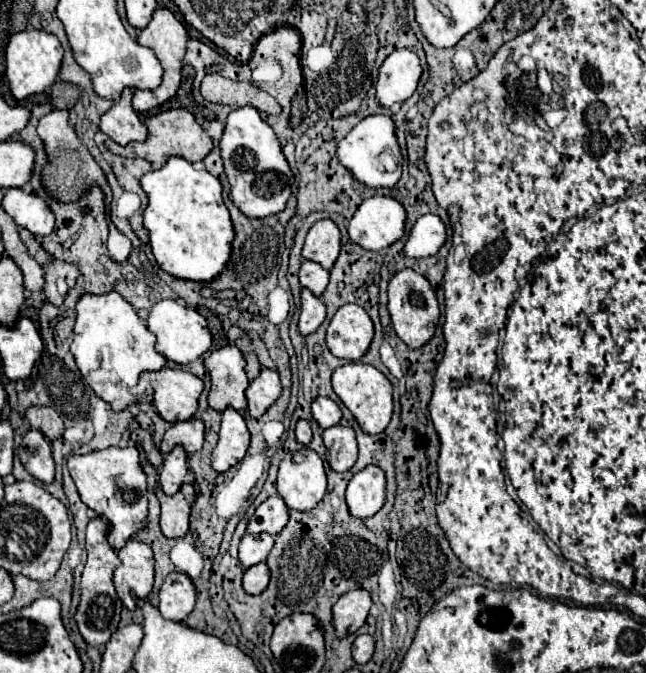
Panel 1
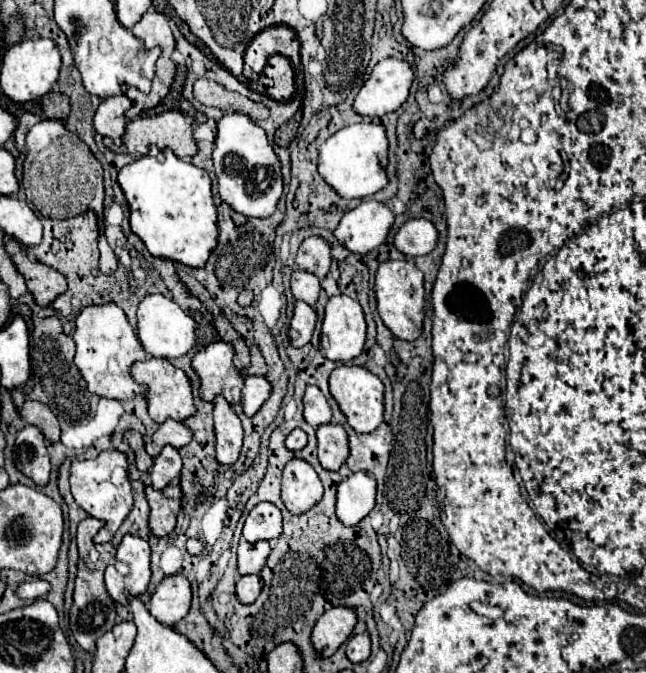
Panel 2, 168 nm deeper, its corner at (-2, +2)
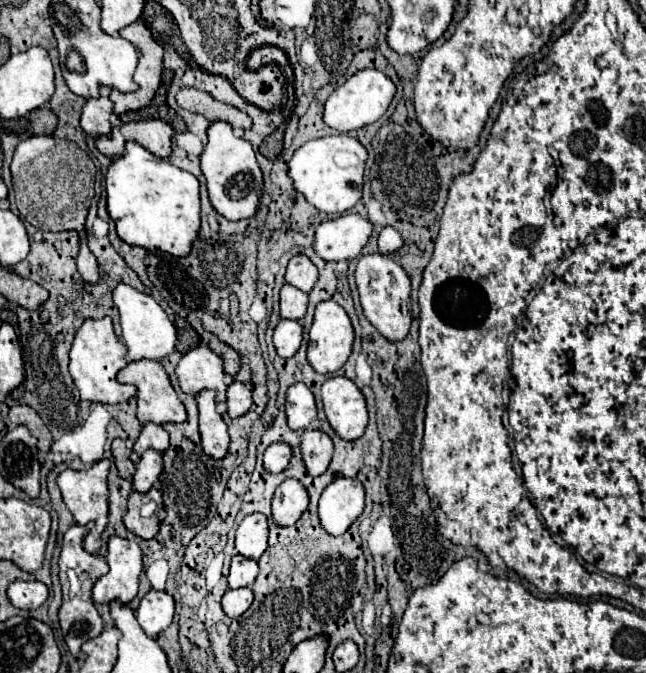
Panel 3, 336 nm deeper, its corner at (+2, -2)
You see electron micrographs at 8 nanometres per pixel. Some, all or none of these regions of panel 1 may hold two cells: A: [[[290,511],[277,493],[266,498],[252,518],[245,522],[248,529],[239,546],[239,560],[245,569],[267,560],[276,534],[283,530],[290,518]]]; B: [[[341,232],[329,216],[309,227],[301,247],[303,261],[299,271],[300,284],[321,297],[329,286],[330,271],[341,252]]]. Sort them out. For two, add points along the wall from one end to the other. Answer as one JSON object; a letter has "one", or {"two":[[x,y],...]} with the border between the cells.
{"A":{"two":[[247,532],[261,533],[265,531],[274,537]]},"B":{"two":[[303,259],[317,261],[329,271]]}}

